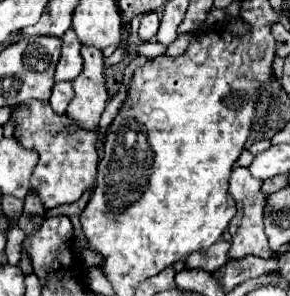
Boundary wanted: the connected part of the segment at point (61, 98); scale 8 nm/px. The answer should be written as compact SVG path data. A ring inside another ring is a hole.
M55 82L53 90L51 90L51 98L49 98L51 108L55 112L59 112L59 114L65 112L71 98L73 98L73 86L71 86L71 82Z

